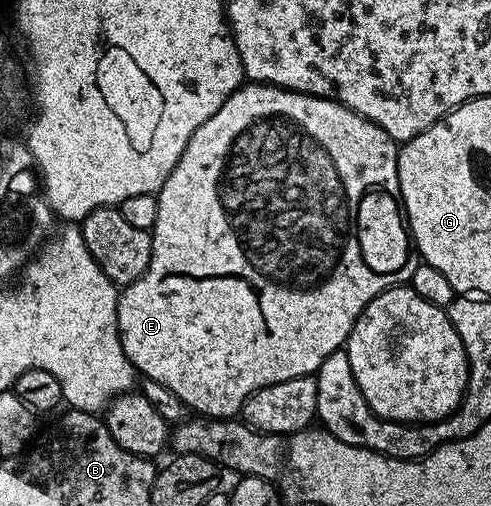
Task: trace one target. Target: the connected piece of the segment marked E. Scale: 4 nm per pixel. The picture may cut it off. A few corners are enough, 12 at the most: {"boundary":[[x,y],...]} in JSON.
{"boundary":[[242,84],[120,290],[202,417],[316,374],[419,263],[398,142]]}

